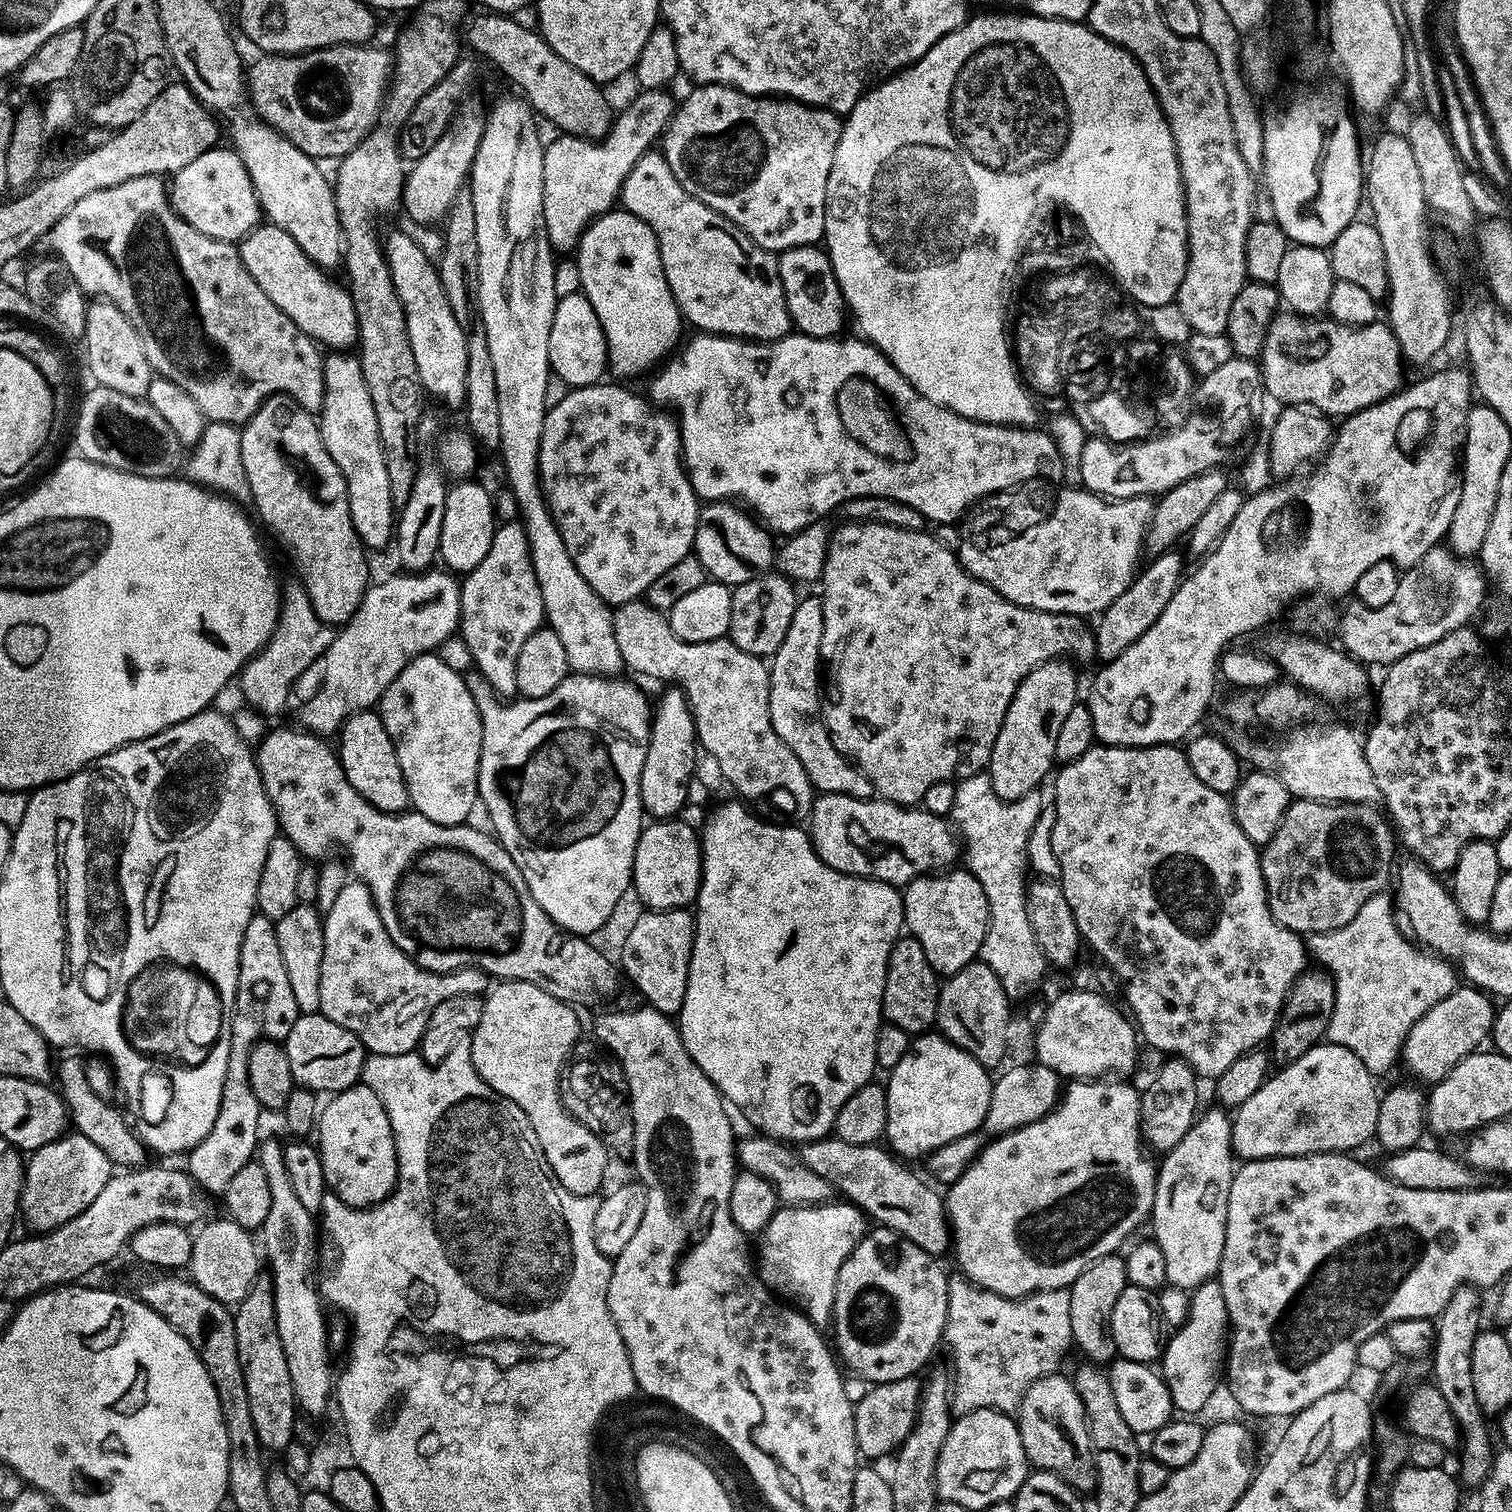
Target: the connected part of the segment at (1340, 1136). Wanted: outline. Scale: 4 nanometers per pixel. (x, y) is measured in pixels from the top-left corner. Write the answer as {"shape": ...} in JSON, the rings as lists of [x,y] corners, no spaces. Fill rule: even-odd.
{"shape":[[[1321,1042],[1276,1071],[1232,1116],[1232,1150],[1241,1161],[1315,1152],[1348,1154],[1375,1137],[1381,1097],[1376,1092],[1378,1080],[1354,1050]]]}

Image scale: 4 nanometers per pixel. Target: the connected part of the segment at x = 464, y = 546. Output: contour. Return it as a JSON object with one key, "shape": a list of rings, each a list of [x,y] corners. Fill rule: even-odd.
{"shape":[[[468,478],[463,482],[456,482],[449,487],[446,498],[446,514],[442,518],[442,538],[440,539],[439,559],[444,560],[443,567],[456,574],[467,574],[486,558],[486,550],[490,550],[490,542],[494,538],[498,527],[496,512],[492,509],[492,496],[480,484],[475,484],[475,479]]]}

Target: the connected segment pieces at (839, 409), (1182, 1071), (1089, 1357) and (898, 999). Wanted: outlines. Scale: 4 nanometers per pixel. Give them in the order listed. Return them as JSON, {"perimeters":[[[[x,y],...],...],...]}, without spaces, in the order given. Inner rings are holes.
{"perimeters":[[[[696,334],[688,345],[685,343],[679,349],[680,356],[669,355],[655,369],[651,377],[653,380],[648,384],[647,395],[653,405],[663,406],[668,410],[672,410],[672,407],[680,408],[678,423],[684,466],[688,469],[692,488],[701,501],[742,502],[743,507],[751,510],[755,519],[773,534],[779,534],[779,532],[791,534],[801,532],[804,528],[812,528],[815,520],[822,519],[831,508],[839,509],[844,501],[853,500],[859,496],[885,496],[888,500],[897,500],[921,512],[925,521],[937,525],[959,521],[959,516],[975,500],[980,500],[983,496],[988,498],[993,494],[1007,493],[1012,488],[1015,489],[1020,484],[1026,483],[1028,479],[1036,477],[1064,476],[1064,463],[1060,460],[1056,441],[1048,435],[1047,431],[1040,429],[1039,432],[1039,427],[1036,426],[983,424],[980,420],[967,420],[957,412],[952,412],[941,404],[930,402],[925,396],[915,392],[909,380],[890,363],[887,356],[880,353],[880,349],[875,344],[864,338],[844,339],[835,336],[814,338],[803,334],[789,334],[783,336],[781,340],[761,342],[742,340],[739,336]]],[[[1165,1059],[1165,1064],[1152,1076],[1152,1081],[1140,1092],[1140,1135],[1153,1153],[1174,1150],[1198,1119],[1196,1108],[1196,1071],[1185,1060]]],[[[1113,1254],[1098,1258],[1078,1274],[1078,1278],[1068,1288],[1070,1292],[1070,1330],[1072,1343],[1084,1355],[1085,1361],[1097,1366],[1107,1366],[1117,1359],[1116,1347],[1110,1332],[1110,1314],[1114,1310],[1114,1302],[1118,1302],[1118,1294],[1129,1285],[1124,1256]]],[[[911,934],[901,935],[890,950],[888,959],[883,1019],[894,1026],[902,1026],[902,1030],[910,1034],[927,1033],[936,1022],[936,999],[939,993],[938,974],[930,962],[926,962],[926,950],[922,950]]]]}

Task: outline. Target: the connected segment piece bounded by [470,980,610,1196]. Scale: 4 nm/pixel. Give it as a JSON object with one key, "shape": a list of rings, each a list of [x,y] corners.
{"shape":[[[521,980],[497,983],[483,1001],[482,1018],[470,1033],[474,1070],[486,1086],[510,1098],[530,1118],[530,1126],[538,1134],[538,1146],[542,1146],[546,1162],[566,1190],[579,1196],[599,1193],[610,1159],[608,1148],[566,1111],[560,1097],[560,1069],[570,1056],[568,1032],[580,1028],[577,1009]]]}

